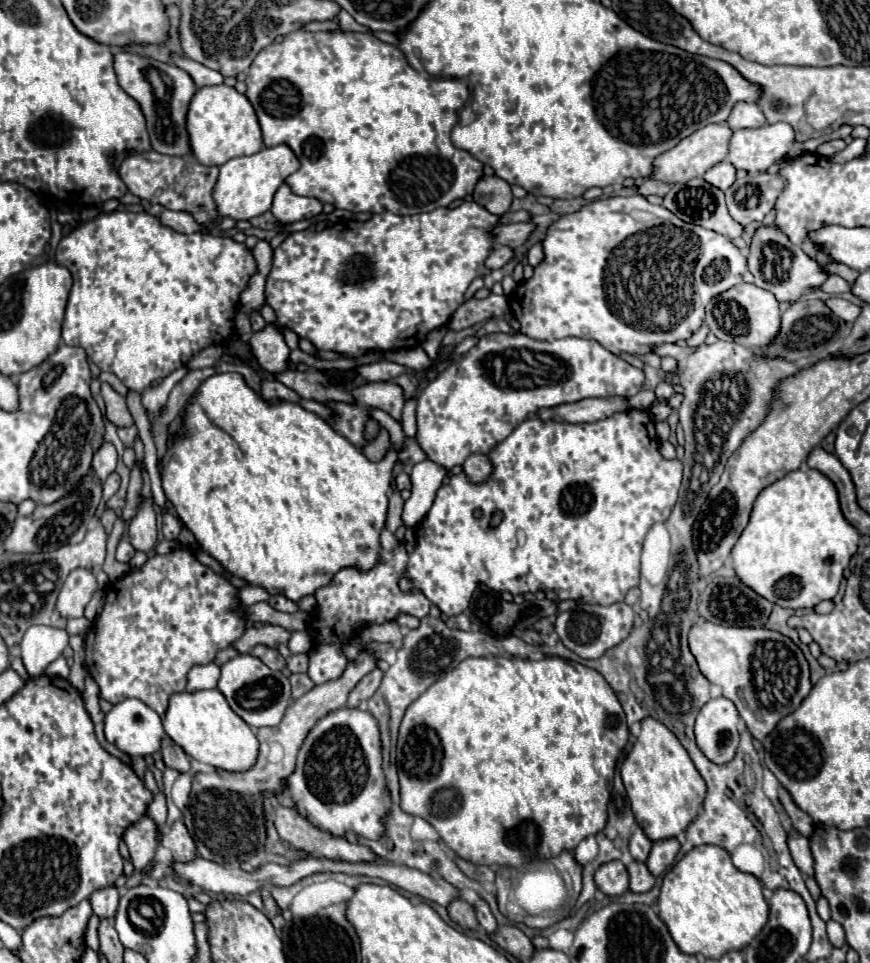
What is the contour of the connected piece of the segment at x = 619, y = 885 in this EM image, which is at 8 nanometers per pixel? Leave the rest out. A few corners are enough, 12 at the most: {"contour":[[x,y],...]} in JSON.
{"contour":[[619,860],[595,872],[595,884],[609,898],[629,890]]}

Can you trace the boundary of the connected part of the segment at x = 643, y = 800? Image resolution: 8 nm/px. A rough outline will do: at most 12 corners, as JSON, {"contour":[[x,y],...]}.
{"contour":[[653,718],[621,766],[651,842],[699,818],[707,784]]}

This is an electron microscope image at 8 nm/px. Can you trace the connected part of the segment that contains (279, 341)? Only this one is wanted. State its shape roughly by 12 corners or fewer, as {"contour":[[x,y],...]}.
{"contour":[[275,324],[253,332],[249,346],[267,372],[287,370],[289,348]]}

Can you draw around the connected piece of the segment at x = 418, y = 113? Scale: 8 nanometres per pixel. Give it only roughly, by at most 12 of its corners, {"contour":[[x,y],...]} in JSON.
{"contour":[[291,32],[247,96],[299,196],[421,214],[469,196],[469,98],[371,32]]}

